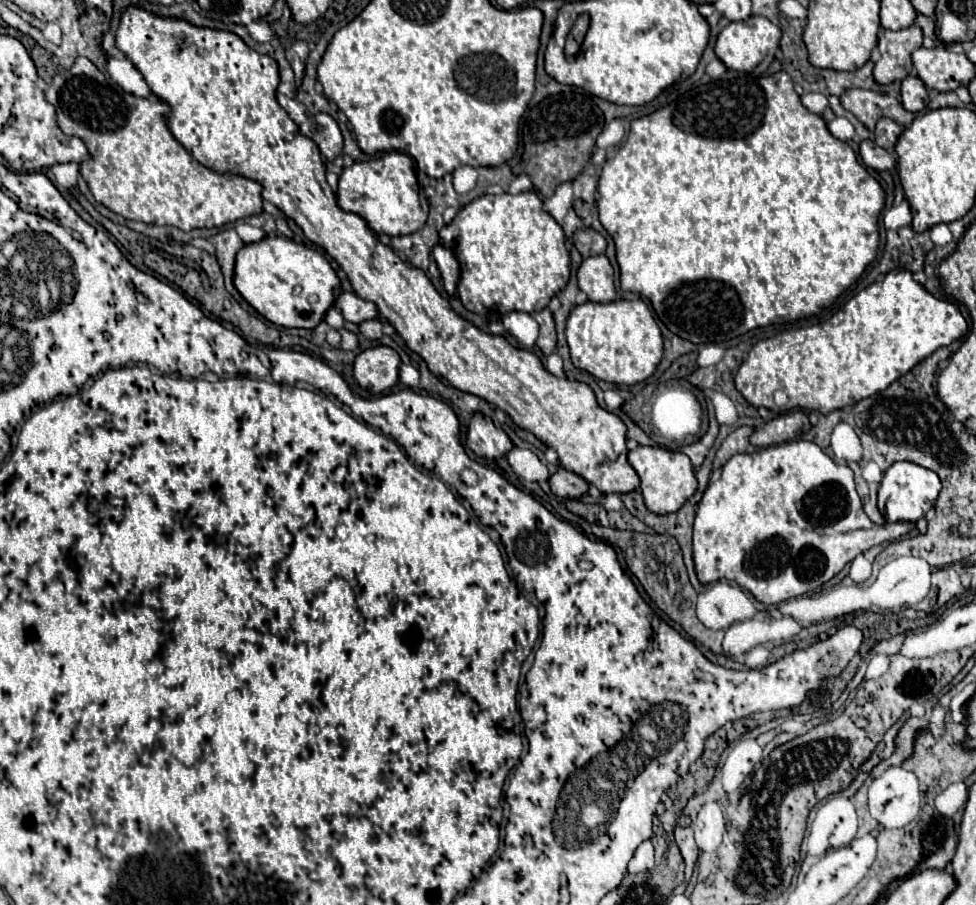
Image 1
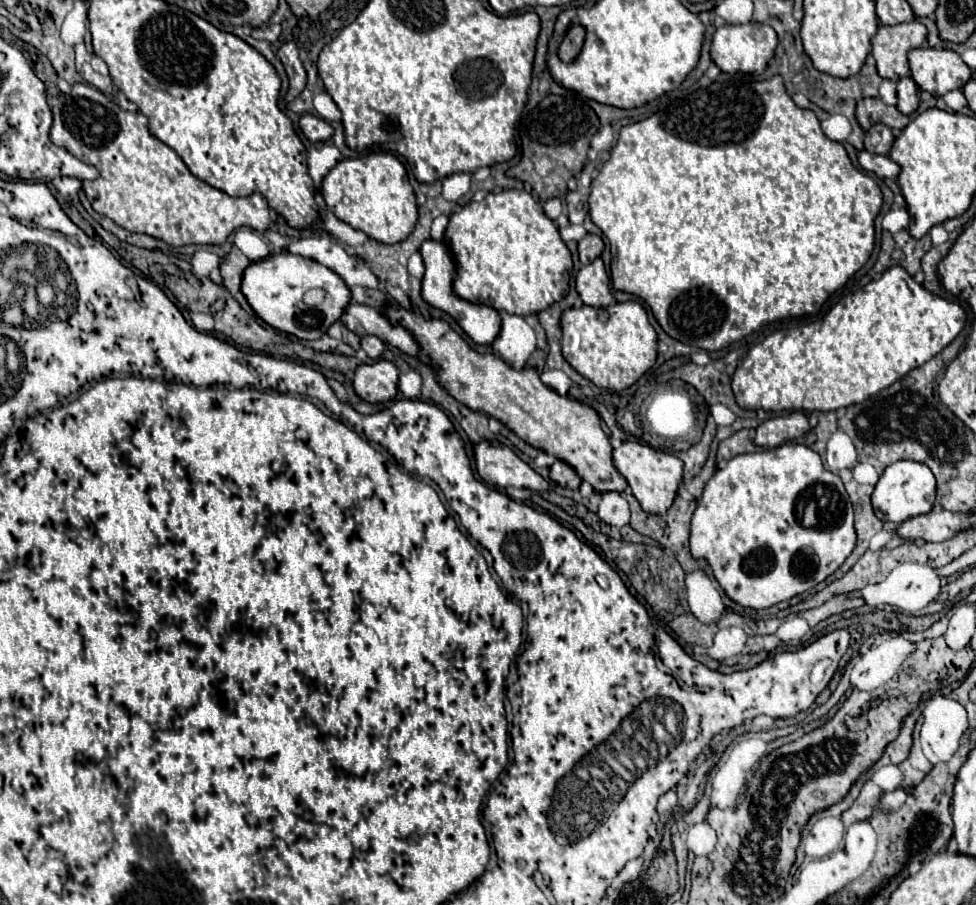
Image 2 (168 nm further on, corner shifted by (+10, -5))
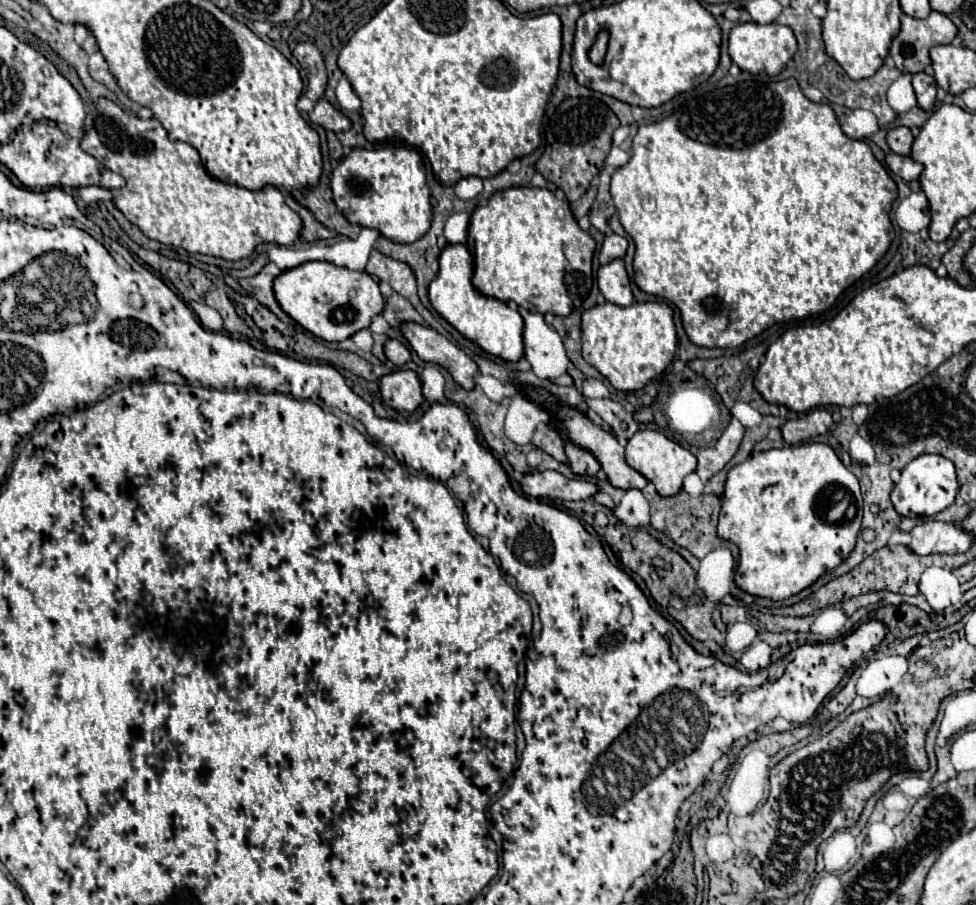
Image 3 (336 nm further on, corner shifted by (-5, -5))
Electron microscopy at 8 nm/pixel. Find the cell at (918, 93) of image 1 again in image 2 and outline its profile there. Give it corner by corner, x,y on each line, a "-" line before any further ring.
906,76
898,80
898,110
902,114
912,114
920,104
920,88
916,82

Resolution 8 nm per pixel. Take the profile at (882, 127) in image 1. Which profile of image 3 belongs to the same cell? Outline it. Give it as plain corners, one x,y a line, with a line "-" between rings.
905,126
891,128
891,130
887,132
887,144
889,144
889,148
891,148
895,154
909,156
909,152
911,152
911,142
913,142
913,134
911,134
911,130
905,128

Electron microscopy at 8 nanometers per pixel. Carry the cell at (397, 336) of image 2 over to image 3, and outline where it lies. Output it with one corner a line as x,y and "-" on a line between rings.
403,322
399,332
421,360
439,364
453,376
459,386
467,390
475,386
473,374
477,372
477,364
437,330
421,326
417,322

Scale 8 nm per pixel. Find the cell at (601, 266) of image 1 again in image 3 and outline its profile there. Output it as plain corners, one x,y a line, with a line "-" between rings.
621,258
599,268
597,284
599,284
599,290
607,302
617,304
617,306
629,306
633,302
629,276
625,272

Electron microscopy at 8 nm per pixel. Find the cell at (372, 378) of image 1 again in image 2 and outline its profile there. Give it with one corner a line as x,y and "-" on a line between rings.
388,360
360,364
354,374
356,394
370,402
388,402
398,394
398,368

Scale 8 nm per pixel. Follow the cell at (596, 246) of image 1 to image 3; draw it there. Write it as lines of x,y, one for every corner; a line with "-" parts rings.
607,234
603,248
599,252
599,262
607,264
615,258
623,258
625,252
627,252
627,240
623,236
617,236
617,234

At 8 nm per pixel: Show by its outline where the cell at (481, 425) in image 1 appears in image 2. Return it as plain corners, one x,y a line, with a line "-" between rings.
484,440
474,446
474,458
480,478
498,488
530,488
536,492
546,492
550,488
548,480
506,446

